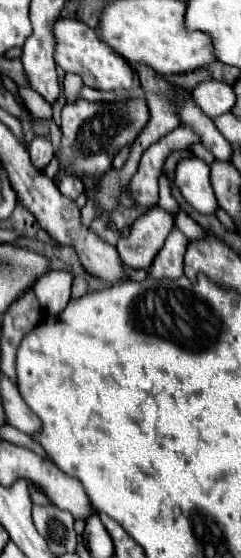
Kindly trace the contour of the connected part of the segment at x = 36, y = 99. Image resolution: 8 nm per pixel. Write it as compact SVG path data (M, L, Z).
M18 86L19 96L22 96L24 103L30 103L30 111L38 111L42 119L52 119L51 105L37 92L32 91L29 87Z

